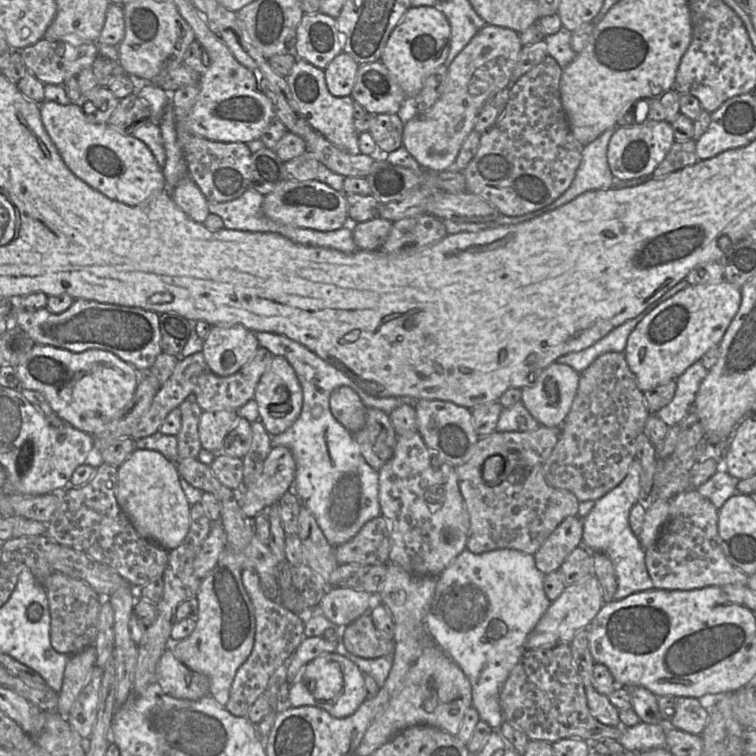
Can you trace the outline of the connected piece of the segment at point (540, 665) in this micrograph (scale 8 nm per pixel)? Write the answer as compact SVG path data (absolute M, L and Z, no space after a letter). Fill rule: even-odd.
M569 644L525 650L500 692L503 720L521 729L530 740L554 743L564 738L581 738L591 744L605 738L617 740L622 724L616 727L596 720L587 705L584 684L573 664Z

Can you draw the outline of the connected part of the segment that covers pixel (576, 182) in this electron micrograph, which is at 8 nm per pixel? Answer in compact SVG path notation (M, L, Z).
M614 125L584 147L581 163L571 185L554 202L542 208L543 214L570 202L584 192L606 190L615 186L616 179L608 164L607 151L610 139L618 128Z

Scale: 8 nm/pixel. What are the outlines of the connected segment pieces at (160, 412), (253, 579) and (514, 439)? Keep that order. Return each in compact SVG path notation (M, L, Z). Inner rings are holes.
M260 347L257 349L251 360L233 375L221 377L216 375L207 365L203 353L197 352L188 357L180 357L179 362L170 378L162 385L156 393L148 411L142 416L137 428L131 434L131 438L137 441L150 436L159 431L160 426L175 408L179 408L181 403L190 394L194 394L202 411L237 411L251 399L259 380L269 368L273 355L267 349Z
M244 569L241 580L254 608L255 641L251 654L234 677L225 708L236 717L247 717L250 707L267 690L272 675L280 666L287 664L303 640L305 616L291 612L279 601L268 599L261 589L260 575L254 569Z
M540 425L534 431L494 431L479 438L470 458L456 467L459 489L470 518L467 550L481 554L514 549L533 555L565 518L578 515L579 501L575 495L554 488L545 480L545 464L559 435L560 428ZM494 455L503 458L504 469L494 482L486 483L482 478L483 465Z

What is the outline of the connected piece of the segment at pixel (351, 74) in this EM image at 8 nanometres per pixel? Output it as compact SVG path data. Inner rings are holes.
M342 51L334 57L324 70L329 92L336 97L351 96L359 64Z

